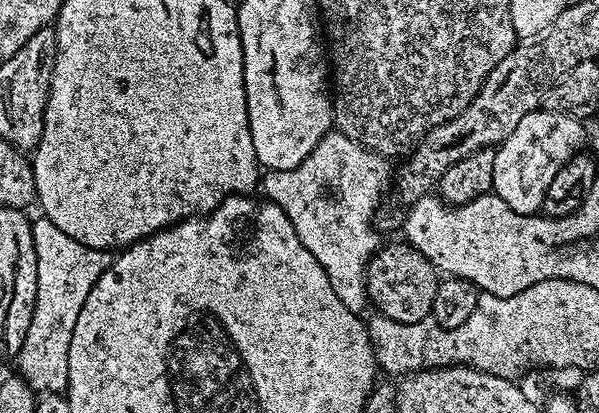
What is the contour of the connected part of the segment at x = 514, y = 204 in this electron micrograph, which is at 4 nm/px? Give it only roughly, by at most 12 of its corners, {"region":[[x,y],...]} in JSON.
{"region":[[541,107],[494,149],[493,196],[537,214],[583,148],[579,118]]}

